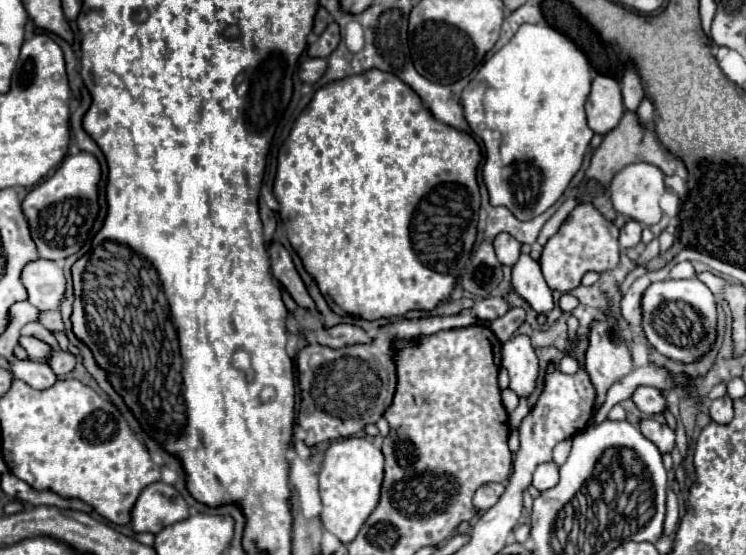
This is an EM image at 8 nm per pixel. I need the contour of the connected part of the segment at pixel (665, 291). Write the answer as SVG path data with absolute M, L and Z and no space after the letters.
M698 277L684 281L668 279L652 283L646 289L642 307L644 307L642 325L646 337L656 347L658 353L678 363L694 363L712 349L716 341L716 321L718 321L716 299L714 293Z

